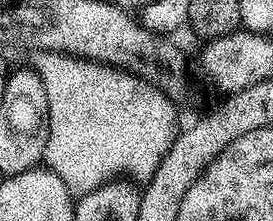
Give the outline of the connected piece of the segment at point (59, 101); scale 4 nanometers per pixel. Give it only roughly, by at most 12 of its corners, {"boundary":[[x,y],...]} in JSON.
{"boundary":[[32,53],[45,166],[82,196],[150,182],[176,103],[116,66]]}

